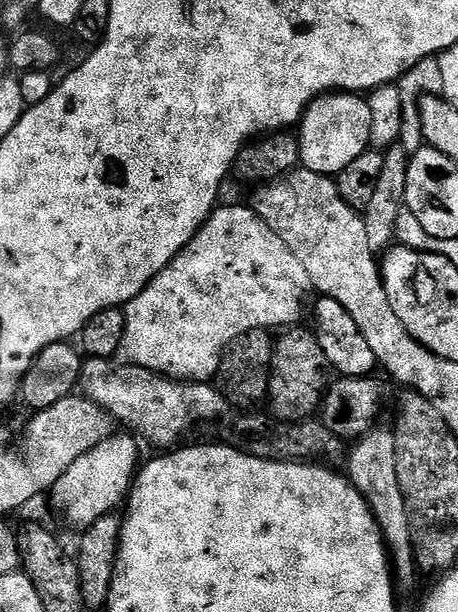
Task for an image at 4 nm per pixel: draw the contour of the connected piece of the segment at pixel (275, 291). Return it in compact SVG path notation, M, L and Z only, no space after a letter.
M216 205L210 216L207 217L206 224L196 232L193 241L133 301L127 303L125 307L125 336L123 337L123 349L121 351L121 358L124 363L152 370L155 374L162 374L163 371L167 370L163 377L172 380L207 382L218 375L219 361L223 358L223 351L233 340L237 340L237 336L241 336L250 330L267 330L272 328L271 326L287 328L298 323L295 321L298 320L299 313L303 310L303 286L308 285L307 273L305 268L301 268L301 260L297 260L297 256L293 256L293 252L289 252L285 240L281 240L281 236L277 236L273 232L273 228L269 228L269 224L262 222L250 205L223 205Z

